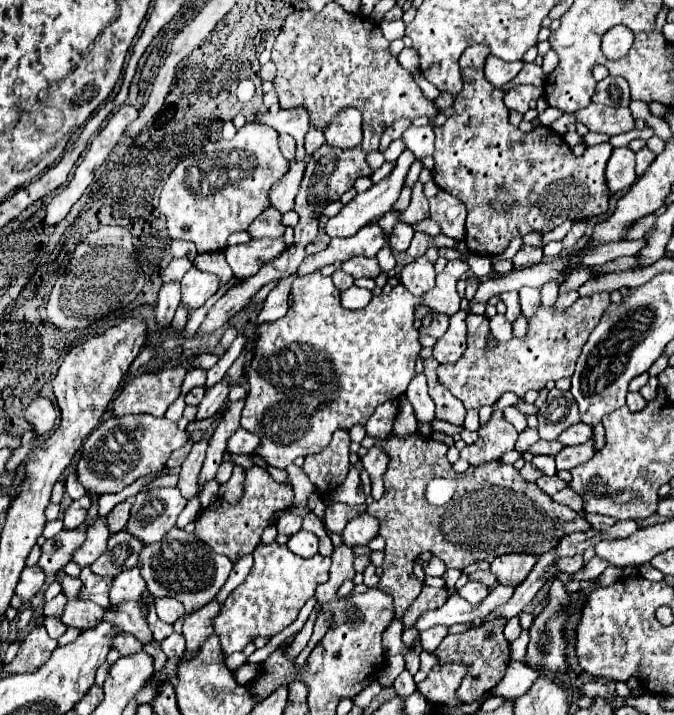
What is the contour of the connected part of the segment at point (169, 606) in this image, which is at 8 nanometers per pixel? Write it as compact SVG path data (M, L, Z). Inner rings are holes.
M154 598L154 606L158 612L158 618L166 624L174 624L178 618L184 616L184 606L180 606L180 602L176 598Z

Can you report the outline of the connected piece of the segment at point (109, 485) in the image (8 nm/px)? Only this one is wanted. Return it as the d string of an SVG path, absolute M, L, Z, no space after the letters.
M126 414L126 416L110 416L104 420L84 442L80 460L76 464L76 472L86 490L96 494L114 494L124 490L140 476L148 476L166 466L168 456L184 446L188 434L178 430L176 422L168 418L156 418L152 414Z

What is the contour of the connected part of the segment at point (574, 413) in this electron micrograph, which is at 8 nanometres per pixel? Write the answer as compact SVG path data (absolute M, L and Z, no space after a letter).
M558 388L548 392L548 400L538 410L538 434L542 440L556 440L568 426L578 424L578 406L570 392Z

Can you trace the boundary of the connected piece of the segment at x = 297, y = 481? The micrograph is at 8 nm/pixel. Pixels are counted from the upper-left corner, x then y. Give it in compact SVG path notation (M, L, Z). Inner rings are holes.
M290 464L286 468L286 474L288 474L288 480L292 484L294 491L293 506L306 507L308 504L308 497L314 491L314 486L311 482L308 482L306 474L302 472L302 468Z

